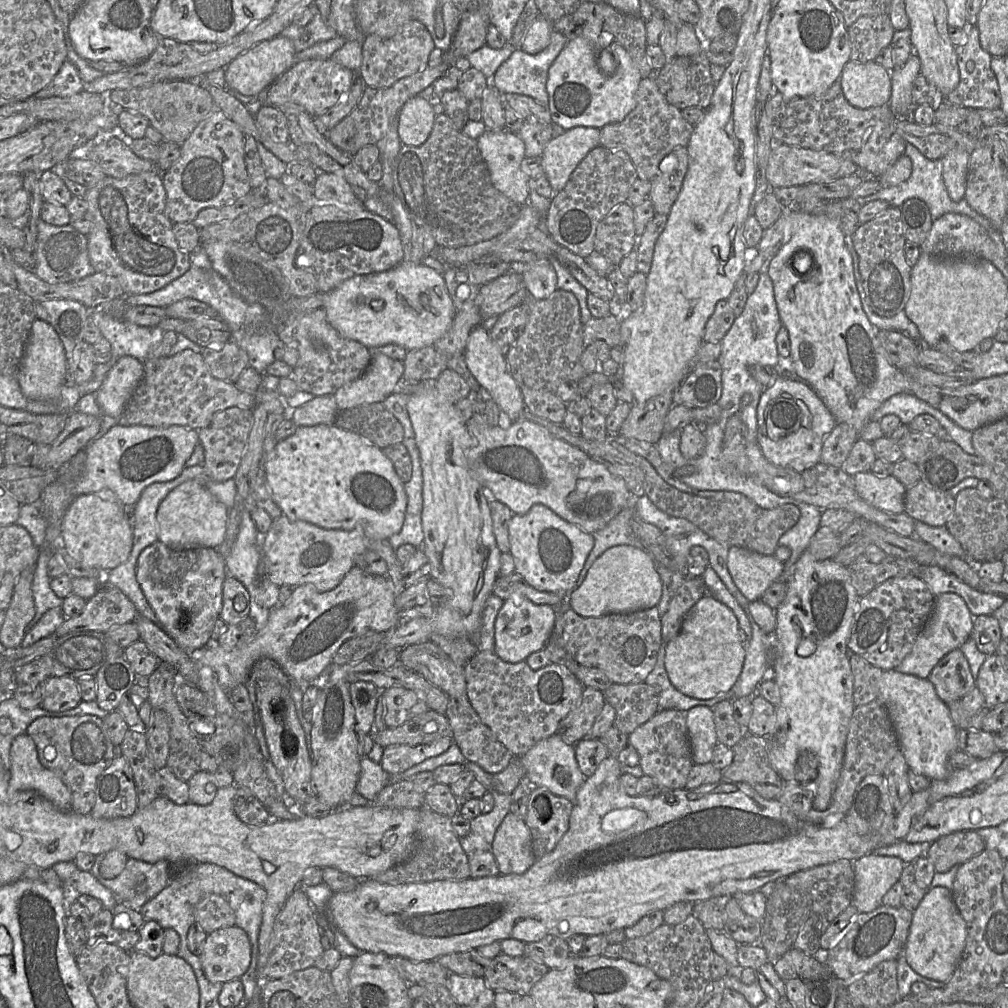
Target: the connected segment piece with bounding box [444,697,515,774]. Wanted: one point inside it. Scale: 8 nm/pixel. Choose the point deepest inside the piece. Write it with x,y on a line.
478,744

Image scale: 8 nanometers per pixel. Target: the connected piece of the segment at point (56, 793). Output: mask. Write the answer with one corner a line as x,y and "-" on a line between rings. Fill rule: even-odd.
26,733
16,736
11,744
8,771
12,791
33,790
59,810
71,810
69,790
55,773
40,763
35,743

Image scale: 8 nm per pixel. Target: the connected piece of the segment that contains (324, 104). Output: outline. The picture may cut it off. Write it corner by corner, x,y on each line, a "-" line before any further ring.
330,58
299,61
268,87
263,103
278,107
291,102
315,118
337,104
350,91
355,74
356,72
333,62

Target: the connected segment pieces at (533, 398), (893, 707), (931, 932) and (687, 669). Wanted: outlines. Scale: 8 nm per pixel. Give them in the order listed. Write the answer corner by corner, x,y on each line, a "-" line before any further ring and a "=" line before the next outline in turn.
521,386
526,409
535,416
545,418
556,424
563,424
567,412
566,404
554,393
=
895,669
883,671
877,698
885,706
897,734
901,750
910,770
929,780
944,780
951,771
949,756
959,750
958,728
953,723
947,704
937,695
929,679
904,674
=
930,887
913,911
903,954
911,968
919,975
946,983
960,961
966,935
966,924
954,903
951,890
945,887
=
705,594
685,616
679,634
667,643
665,666
673,686
700,700
730,691
737,682
746,657
734,613
710,594

